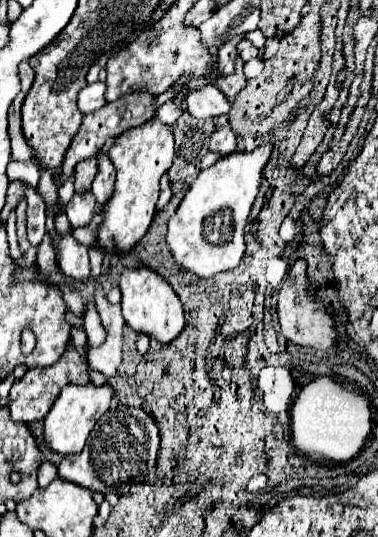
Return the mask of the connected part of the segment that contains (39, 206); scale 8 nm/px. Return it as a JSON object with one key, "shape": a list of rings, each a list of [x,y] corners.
{"shape":[[[32,188],[25,191],[27,205],[27,237],[33,246],[38,246],[46,233],[46,204],[44,199]]]}

